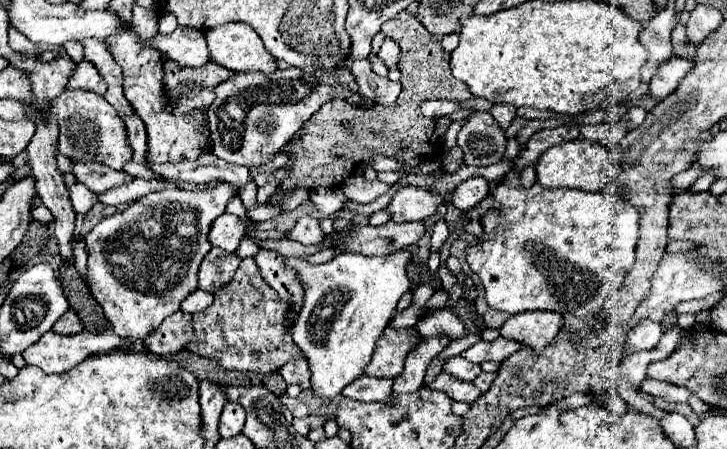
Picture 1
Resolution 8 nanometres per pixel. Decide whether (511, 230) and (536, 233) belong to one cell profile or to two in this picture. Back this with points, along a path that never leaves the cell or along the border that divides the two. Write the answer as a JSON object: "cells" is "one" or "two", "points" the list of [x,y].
{"cells":"one","points":[[523,232]]}

